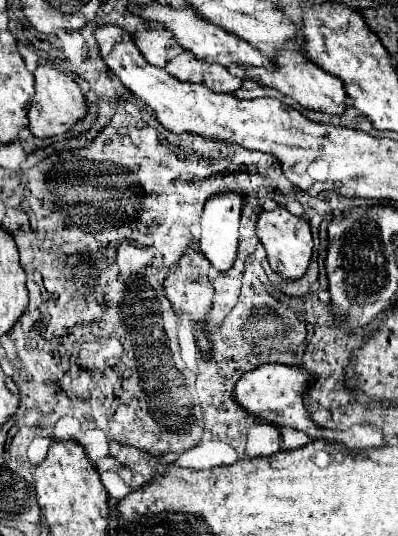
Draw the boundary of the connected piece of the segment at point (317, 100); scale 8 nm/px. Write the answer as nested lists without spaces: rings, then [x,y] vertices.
[[[292,49],[276,51],[274,65],[276,65],[274,71],[264,69],[264,67],[242,67],[240,71],[246,77],[250,77],[252,81],[258,81],[262,87],[278,89],[280,93],[296,99],[304,109],[324,111],[324,113],[332,113],[332,115],[344,113],[346,91],[342,89],[342,81],[338,81],[338,77],[332,77],[330,73],[326,73],[324,69],[314,65],[310,59],[306,59],[300,51],[292,51]]]

